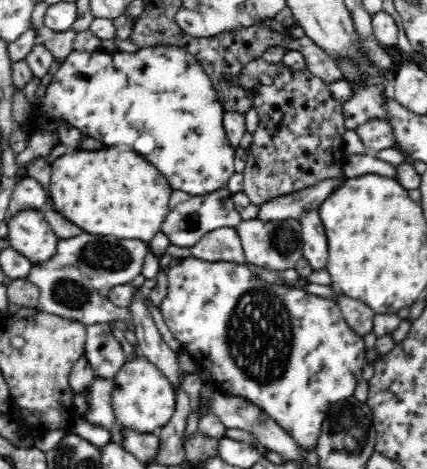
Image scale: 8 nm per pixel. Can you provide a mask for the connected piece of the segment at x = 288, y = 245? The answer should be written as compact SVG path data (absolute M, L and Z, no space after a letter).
M256 218L242 220L235 228L240 236L246 260L250 264L282 272L294 268L296 262L303 258L302 226L296 220L262 222Z

